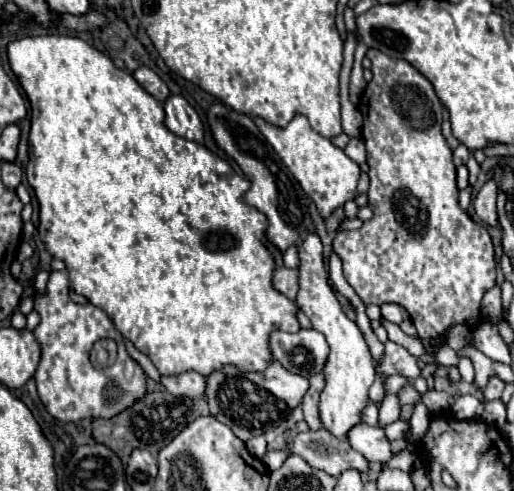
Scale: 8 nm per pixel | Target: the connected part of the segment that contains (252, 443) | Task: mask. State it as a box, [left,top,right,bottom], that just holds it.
[246,435,266,459]

